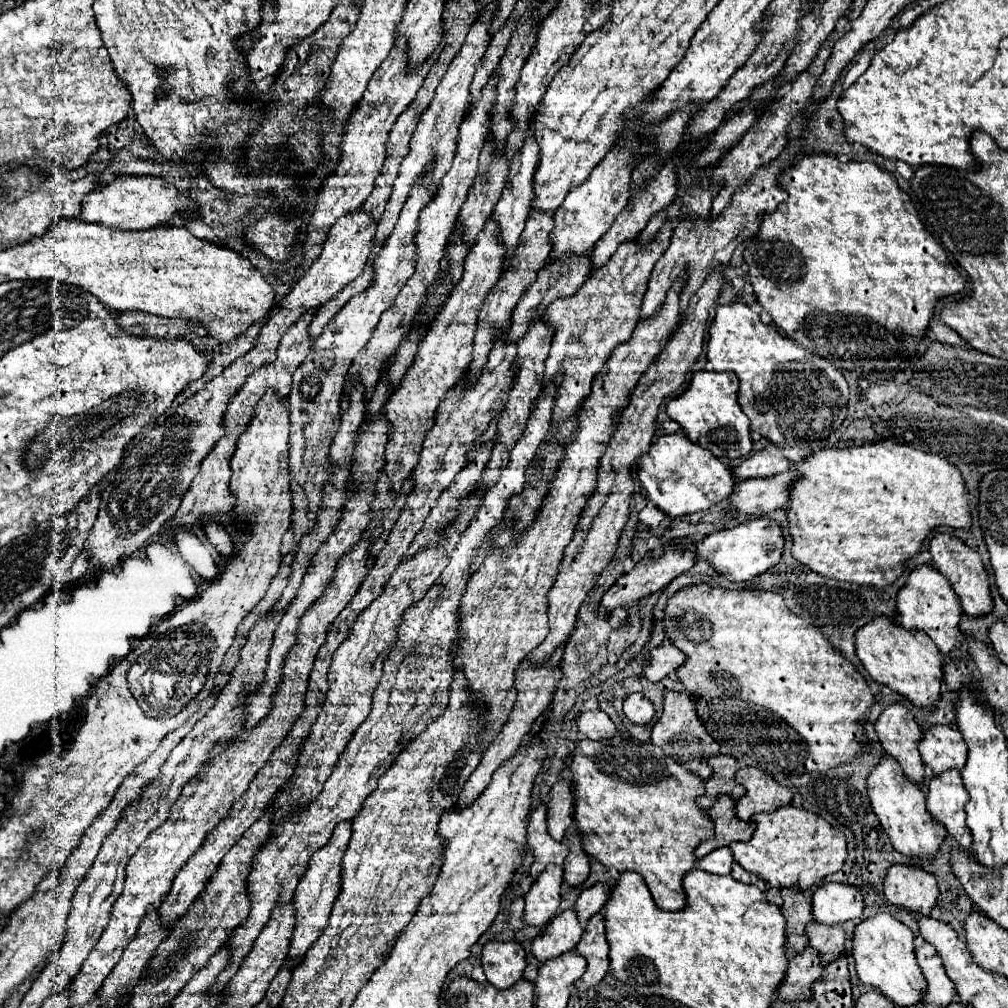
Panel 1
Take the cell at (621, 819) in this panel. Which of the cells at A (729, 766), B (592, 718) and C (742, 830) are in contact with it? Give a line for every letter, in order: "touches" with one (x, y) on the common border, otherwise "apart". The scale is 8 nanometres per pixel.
A: touches (698, 795)
B: touches (598, 740)
C: touches (707, 838)

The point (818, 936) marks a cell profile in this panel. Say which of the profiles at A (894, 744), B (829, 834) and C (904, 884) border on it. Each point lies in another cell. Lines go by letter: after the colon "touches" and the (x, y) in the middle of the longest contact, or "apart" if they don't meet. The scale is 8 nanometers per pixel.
A: apart
B: apart
C: apart

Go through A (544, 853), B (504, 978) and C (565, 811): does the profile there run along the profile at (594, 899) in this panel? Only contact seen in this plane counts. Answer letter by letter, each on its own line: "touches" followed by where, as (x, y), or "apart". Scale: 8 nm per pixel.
A: apart
B: apart
C: apart

